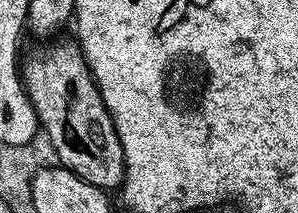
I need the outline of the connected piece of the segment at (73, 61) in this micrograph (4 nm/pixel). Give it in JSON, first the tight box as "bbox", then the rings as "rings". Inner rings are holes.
{"bbox":[20,41,126,189],"rings":[[[46,41],[43,47],[38,47],[30,56],[23,58],[20,63],[20,74],[22,77],[22,85],[26,89],[26,96],[32,101],[32,105],[38,114],[38,121],[43,132],[46,132],[51,138],[52,145],[55,146],[55,151],[58,154],[58,163],[61,166],[67,167],[72,173],[76,173],[84,181],[88,181],[92,185],[103,189],[121,188],[122,179],[126,176],[126,162],[124,161],[124,149],[120,145],[120,137],[114,128],[112,117],[108,113],[108,109],[102,100],[102,94],[98,92],[98,86],[94,83],[94,78],[90,76],[90,66],[86,64],[86,59],[82,56],[82,48],[78,46],[77,42],[70,41],[70,43],[54,43],[58,41]]]}

